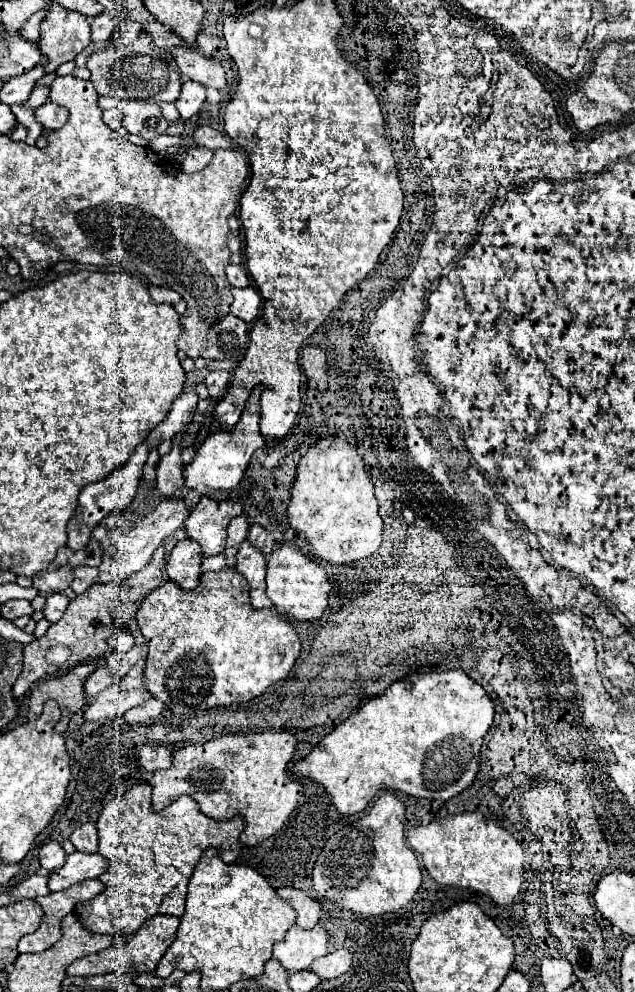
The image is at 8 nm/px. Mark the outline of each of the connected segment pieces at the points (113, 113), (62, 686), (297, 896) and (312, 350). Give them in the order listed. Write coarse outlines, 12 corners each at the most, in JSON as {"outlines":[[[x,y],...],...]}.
{"outlines":[[[120,108],[104,110],[102,120],[108,128],[120,130],[122,110]],[[80,664],[68,674],[38,682],[30,712],[54,698],[62,718],[54,732],[64,734],[70,718],[86,706],[84,682],[96,664]],[[292,886],[278,888],[282,900],[298,912],[300,928],[314,928],[320,904]],[[316,344],[304,346],[300,364],[304,374],[326,390],[326,354]]]}

